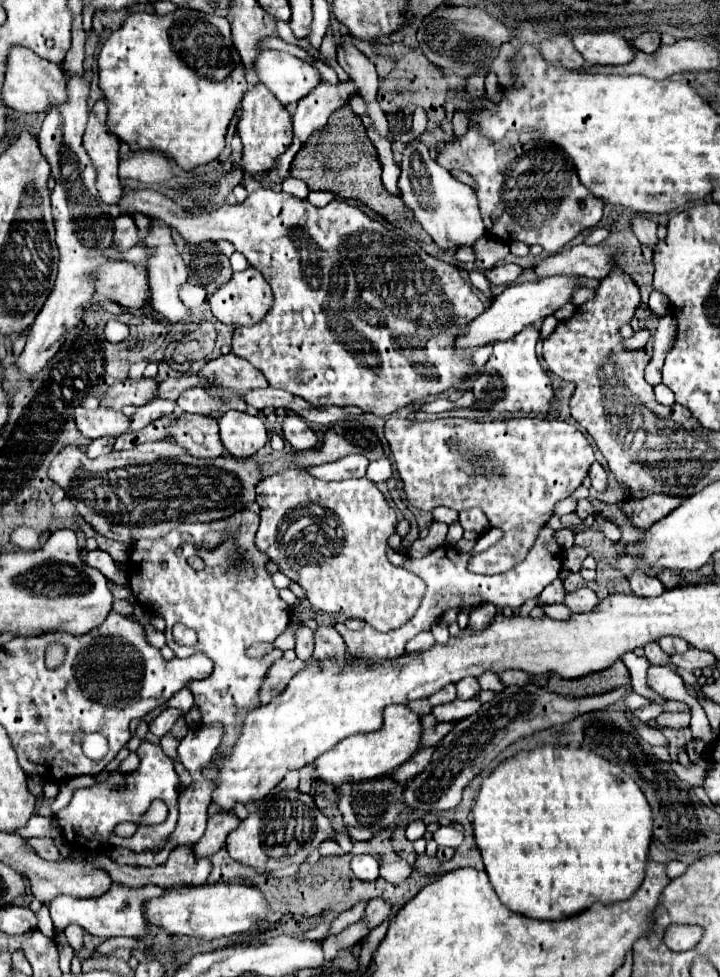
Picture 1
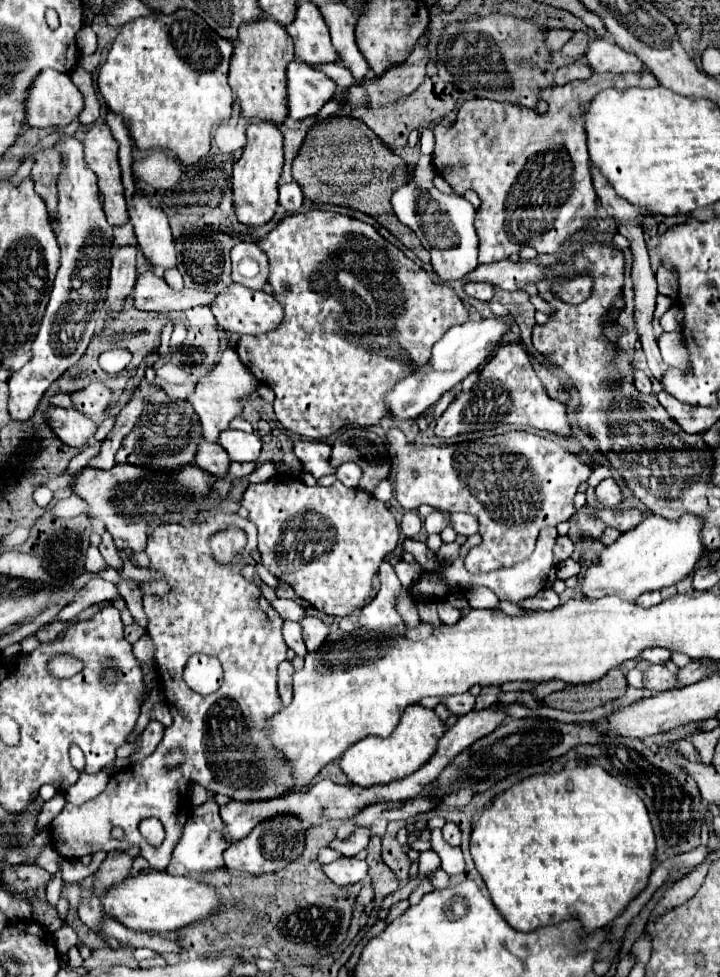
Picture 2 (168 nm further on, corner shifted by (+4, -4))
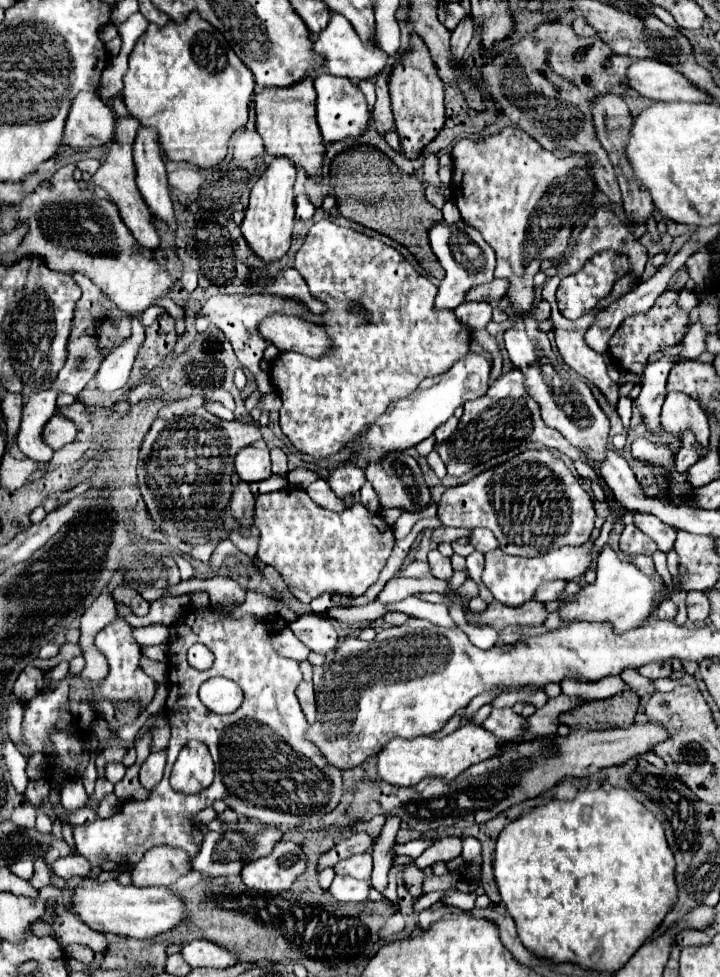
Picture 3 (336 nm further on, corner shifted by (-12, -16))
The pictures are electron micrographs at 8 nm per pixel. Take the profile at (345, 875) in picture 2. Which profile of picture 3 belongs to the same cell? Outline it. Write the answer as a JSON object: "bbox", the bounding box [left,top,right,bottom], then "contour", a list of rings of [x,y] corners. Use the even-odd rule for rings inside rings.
{"bbox":[328,876,370,902],"contour":[[[336,876],[328,892],[338,902],[364,902],[370,894],[370,884],[350,876]]]}

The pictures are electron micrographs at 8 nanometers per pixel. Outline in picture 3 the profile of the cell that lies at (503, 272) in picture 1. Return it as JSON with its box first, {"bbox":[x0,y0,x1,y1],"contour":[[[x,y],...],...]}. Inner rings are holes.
{"bbox":[454,302,492,328],"contour":[[[462,302],[454,312],[470,328],[484,328],[492,320],[492,306],[488,302]]]}

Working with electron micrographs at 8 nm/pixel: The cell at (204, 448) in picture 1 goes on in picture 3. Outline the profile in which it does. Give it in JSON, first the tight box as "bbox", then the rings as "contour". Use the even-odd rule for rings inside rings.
{"bbox":[230,482,254,526],"contour":[[[240,482],[234,488],[234,496],[230,500],[230,514],[240,526],[254,526],[254,496],[248,484]]]}

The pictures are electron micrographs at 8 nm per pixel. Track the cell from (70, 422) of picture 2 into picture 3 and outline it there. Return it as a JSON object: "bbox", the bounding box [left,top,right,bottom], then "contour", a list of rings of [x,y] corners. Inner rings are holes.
{"bbox":[44,414,78,450],"contour":[[[56,414],[52,416],[52,420],[48,420],[48,424],[44,426],[44,442],[52,448],[58,450],[68,442],[74,442],[78,430],[74,426],[74,422],[70,422],[68,418]]]}

